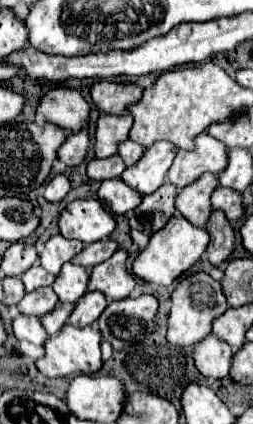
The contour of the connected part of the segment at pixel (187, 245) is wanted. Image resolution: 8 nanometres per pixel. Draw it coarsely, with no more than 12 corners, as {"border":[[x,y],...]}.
{"border":[[179,212],[153,234],[133,272],[169,286],[205,252],[211,236]]}

